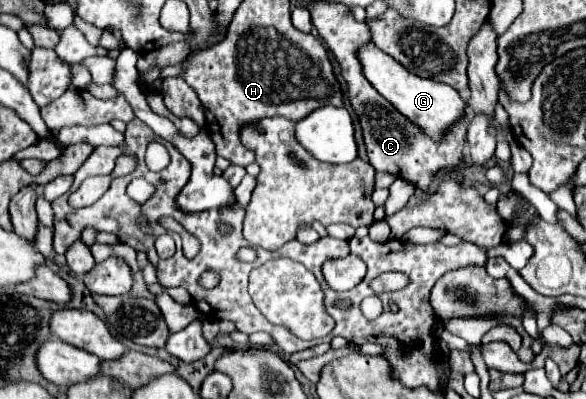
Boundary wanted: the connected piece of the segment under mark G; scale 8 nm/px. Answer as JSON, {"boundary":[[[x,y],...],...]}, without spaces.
{"boundary":[[[372,42],[364,44],[358,48],[358,58],[362,64],[362,72],[364,78],[406,118],[410,118],[412,122],[416,122],[416,126],[420,126],[430,138],[438,140],[444,136],[444,132],[448,130],[448,126],[452,126],[452,122],[456,118],[460,118],[464,114],[466,104],[462,102],[462,98],[458,96],[458,92],[442,82],[436,80],[428,80],[428,78],[420,78],[416,74],[410,74],[400,62],[396,62],[392,56],[384,54],[380,48],[376,48]]]}

